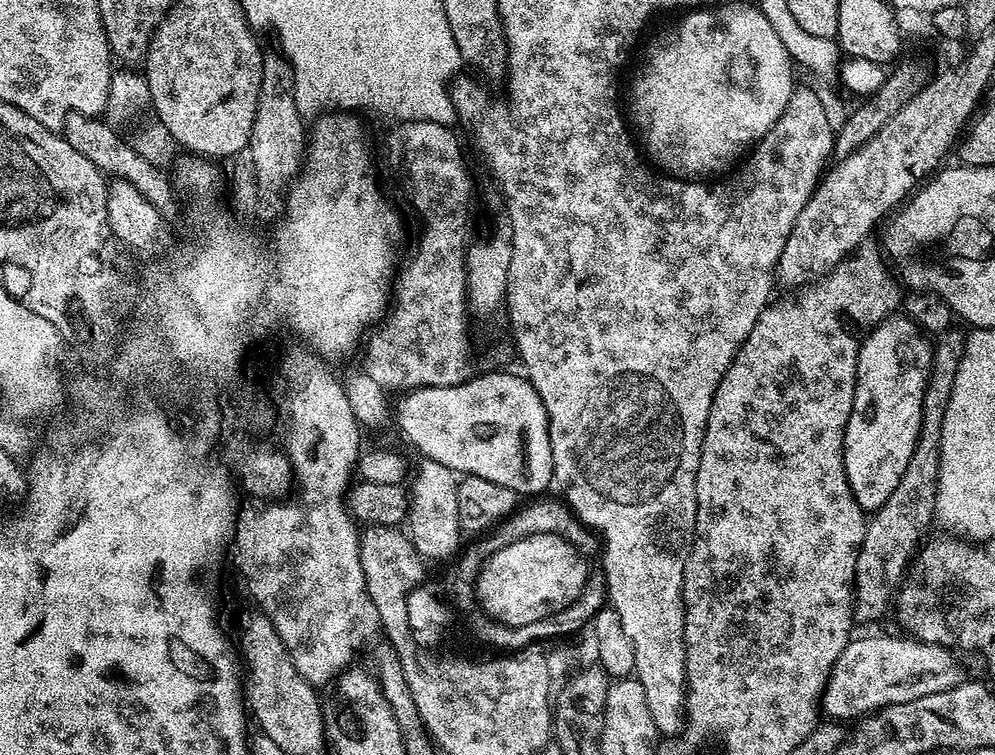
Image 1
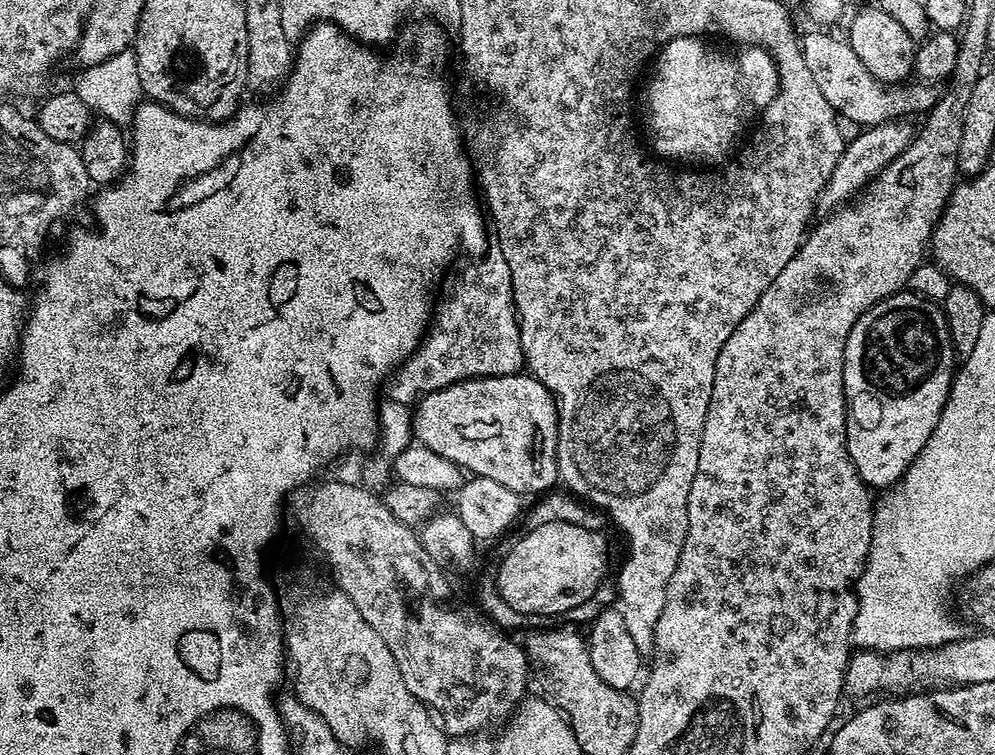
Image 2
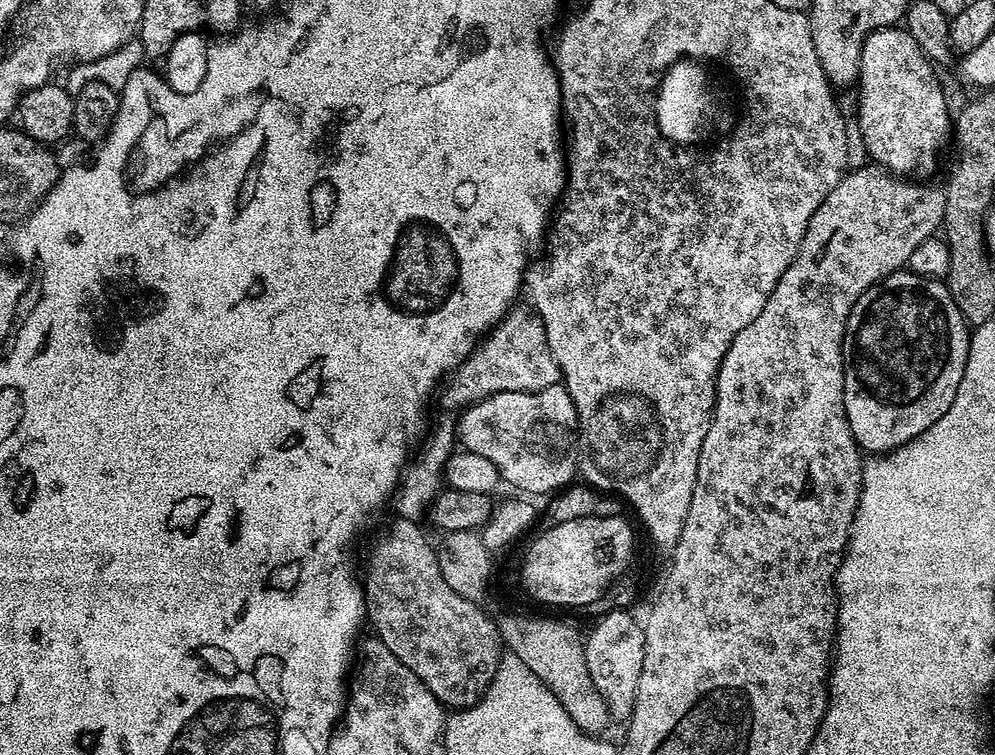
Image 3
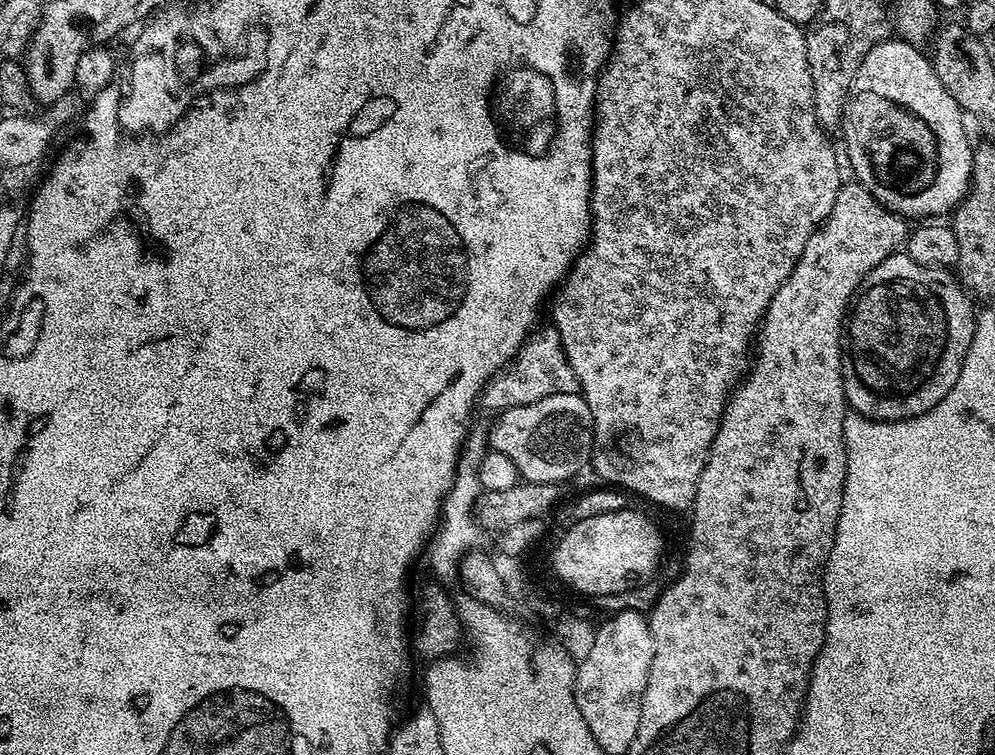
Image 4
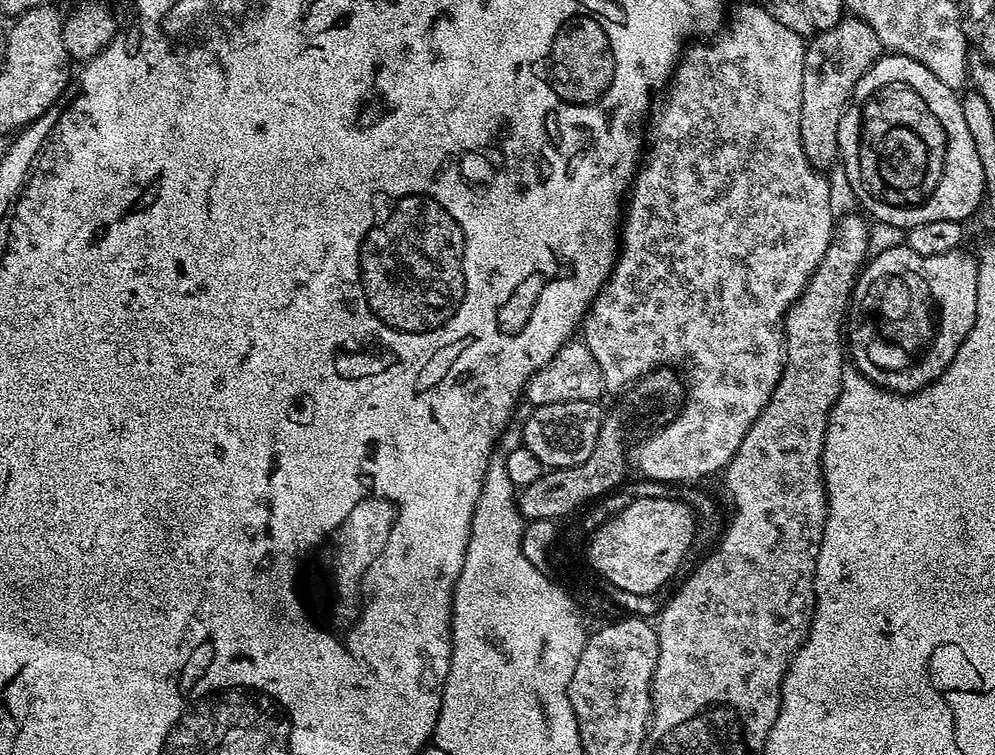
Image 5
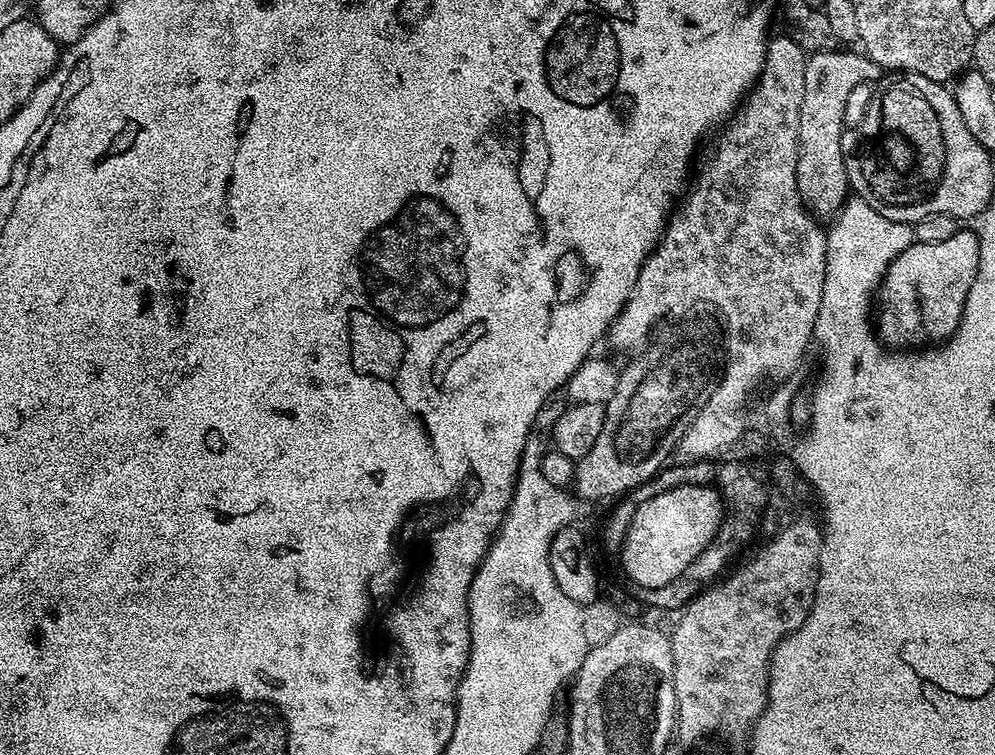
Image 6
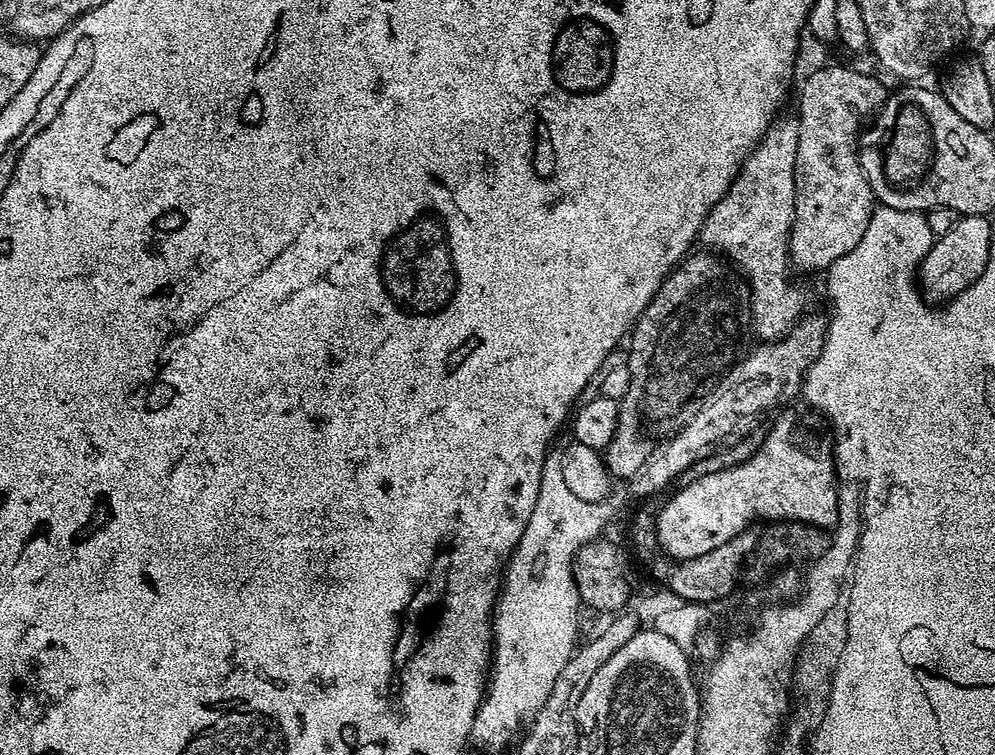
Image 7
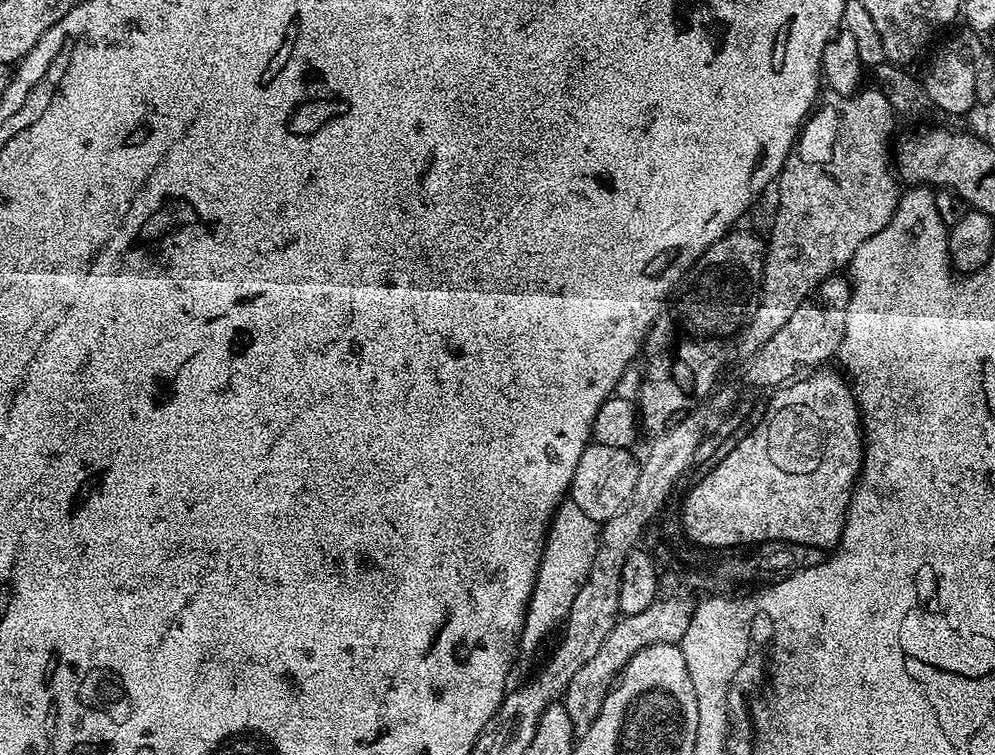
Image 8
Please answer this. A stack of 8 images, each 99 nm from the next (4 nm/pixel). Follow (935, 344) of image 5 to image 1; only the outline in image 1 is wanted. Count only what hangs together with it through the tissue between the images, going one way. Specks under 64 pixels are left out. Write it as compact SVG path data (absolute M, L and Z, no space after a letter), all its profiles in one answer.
M893 314L871 329L868 337L860 340L860 353L856 359L856 389L854 406L844 431L844 465L850 490L865 510L875 510L884 503L899 487L900 479L913 463L916 443L920 431L925 427L922 422L922 398L928 385L928 375L932 369L933 341L911 316Z

